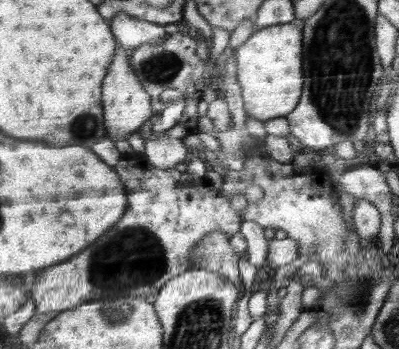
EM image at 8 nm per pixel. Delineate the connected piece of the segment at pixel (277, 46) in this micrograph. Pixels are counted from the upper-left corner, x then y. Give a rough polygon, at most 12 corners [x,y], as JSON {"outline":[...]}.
{"outline":[[300,25],[234,52],[247,117],[286,117],[304,74]]}

